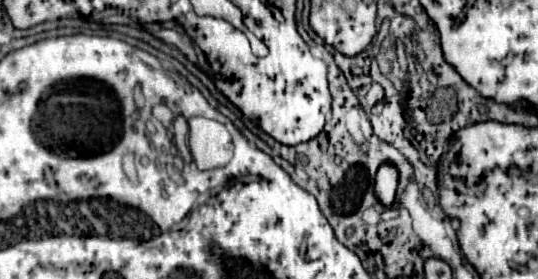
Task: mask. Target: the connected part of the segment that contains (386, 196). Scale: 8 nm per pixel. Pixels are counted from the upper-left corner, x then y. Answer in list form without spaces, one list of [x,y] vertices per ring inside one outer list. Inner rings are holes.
[[[393,164],[379,166],[375,176],[375,194],[383,206],[391,206],[397,194],[397,168]]]

